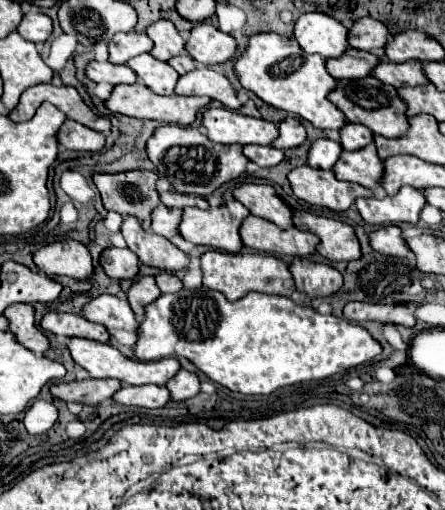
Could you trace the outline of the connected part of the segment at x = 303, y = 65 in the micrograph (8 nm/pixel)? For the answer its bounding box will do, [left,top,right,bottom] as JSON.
[235,33,347,129]

